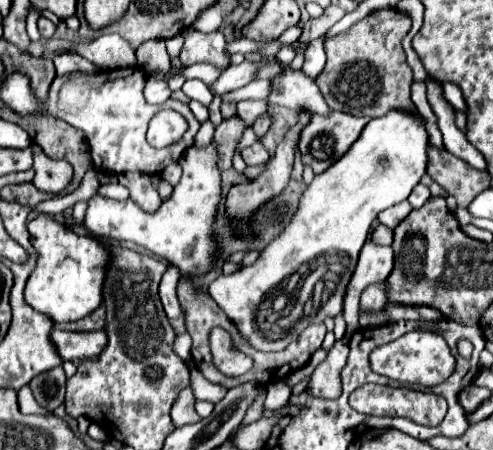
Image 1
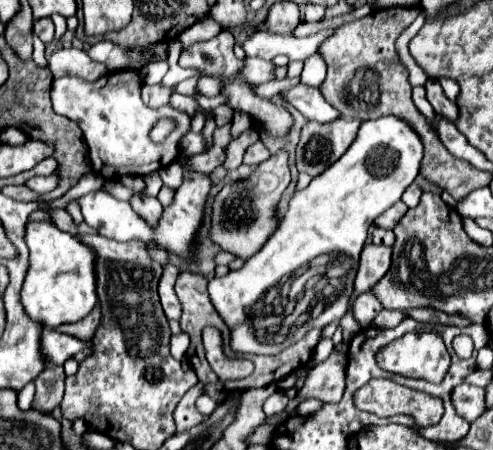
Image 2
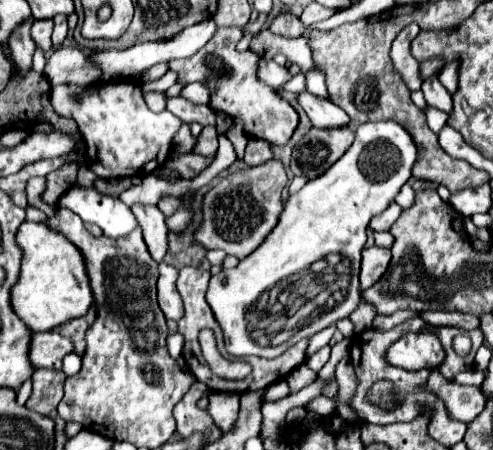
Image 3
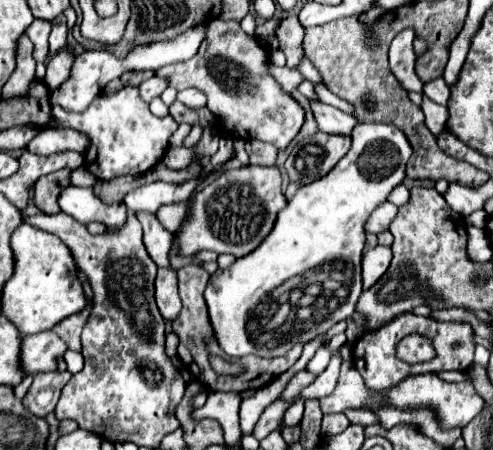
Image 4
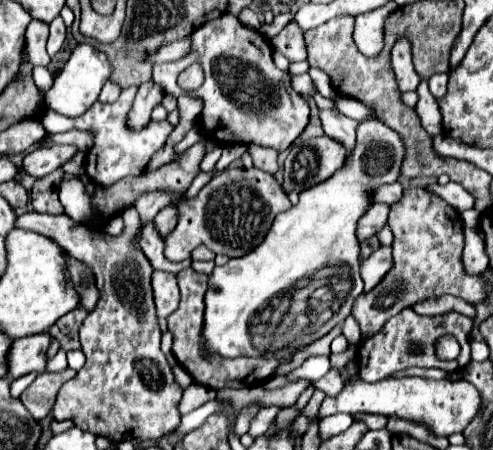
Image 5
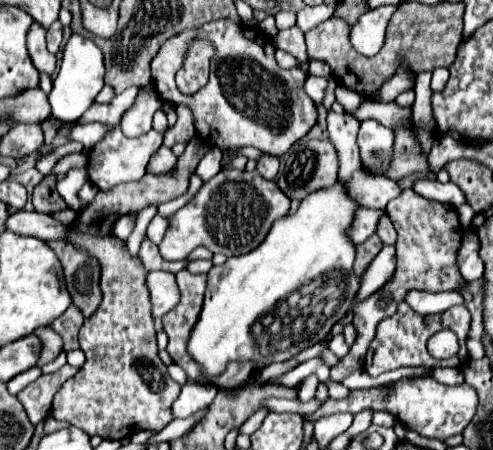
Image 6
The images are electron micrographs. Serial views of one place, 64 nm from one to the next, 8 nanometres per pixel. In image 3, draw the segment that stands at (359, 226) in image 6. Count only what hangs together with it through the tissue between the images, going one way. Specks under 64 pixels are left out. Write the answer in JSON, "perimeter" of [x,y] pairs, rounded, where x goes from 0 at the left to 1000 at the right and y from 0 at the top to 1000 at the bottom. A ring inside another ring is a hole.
{"perimeter":[[[803,449],[791,453],[771,480],[759,480],[759,484],[755,484],[751,507],[755,507],[755,511],[791,511],[795,498],[803,493],[803,484],[811,480],[811,471],[815,471],[815,462],[811,462]]]}

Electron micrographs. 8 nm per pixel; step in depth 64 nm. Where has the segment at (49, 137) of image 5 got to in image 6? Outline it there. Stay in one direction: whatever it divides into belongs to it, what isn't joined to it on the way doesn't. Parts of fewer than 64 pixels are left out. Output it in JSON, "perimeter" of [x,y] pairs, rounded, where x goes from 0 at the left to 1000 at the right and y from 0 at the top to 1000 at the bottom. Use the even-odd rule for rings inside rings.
{"perimeter":[[[170,276],[170,280],[150,280],[138,293],[138,311],[162,316],[170,324],[170,333],[183,333],[199,311],[211,307],[211,298],[219,293],[219,284],[211,284],[211,276]]]}

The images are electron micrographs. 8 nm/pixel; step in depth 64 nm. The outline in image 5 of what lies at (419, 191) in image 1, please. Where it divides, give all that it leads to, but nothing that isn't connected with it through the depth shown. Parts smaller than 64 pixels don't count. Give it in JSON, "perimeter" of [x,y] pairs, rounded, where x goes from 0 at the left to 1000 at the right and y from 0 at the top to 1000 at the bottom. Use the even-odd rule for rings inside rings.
{"perimeter":[[[811,404],[803,409],[791,409],[791,413],[775,413],[767,418],[763,436],[759,436],[759,449],[783,449],[783,453],[803,453],[803,444],[811,444],[819,418]]]}

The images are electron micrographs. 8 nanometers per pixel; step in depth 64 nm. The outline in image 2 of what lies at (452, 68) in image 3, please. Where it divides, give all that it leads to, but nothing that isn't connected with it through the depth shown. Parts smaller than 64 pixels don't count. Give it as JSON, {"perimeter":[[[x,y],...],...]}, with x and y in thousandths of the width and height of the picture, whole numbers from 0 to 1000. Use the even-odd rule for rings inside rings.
{"perimeter":[[[892,173],[888,178],[892,182],[892,191],[897,191],[897,200],[901,200],[901,209],[909,213],[909,222],[917,222],[917,227],[925,227],[925,218],[929,218],[929,187],[921,182],[921,178],[913,178],[913,173]]]}

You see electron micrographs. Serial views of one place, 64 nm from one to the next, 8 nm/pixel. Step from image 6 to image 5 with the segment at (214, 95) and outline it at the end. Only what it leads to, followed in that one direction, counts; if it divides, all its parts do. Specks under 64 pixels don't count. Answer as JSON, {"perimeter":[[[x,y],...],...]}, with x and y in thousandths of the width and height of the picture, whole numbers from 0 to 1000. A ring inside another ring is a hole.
{"perimeter":[[[471,31],[406,58],[389,80],[389,116],[361,138],[316,142],[308,173],[333,204],[361,218],[373,209],[357,182],[361,164],[394,138],[410,142],[418,178],[394,213],[414,222],[406,271],[418,293],[446,320],[523,320],[576,338],[621,284],[629,240],[609,209],[588,200],[588,164],[556,147],[540,84],[531,89],[527,71],[495,62]]]}

